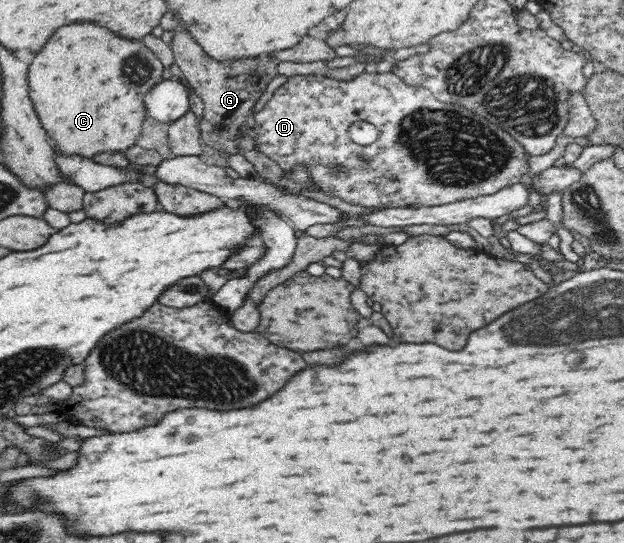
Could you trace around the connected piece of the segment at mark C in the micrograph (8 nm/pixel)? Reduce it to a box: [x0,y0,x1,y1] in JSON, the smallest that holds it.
[28,21,163,158]

